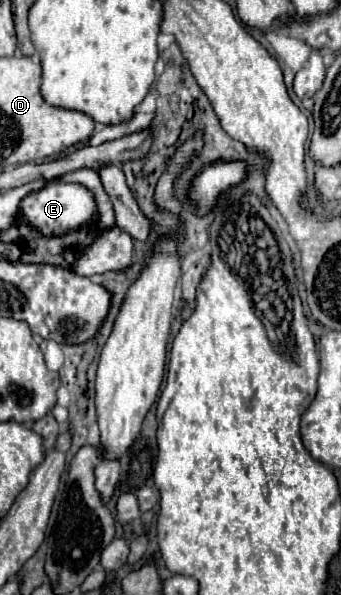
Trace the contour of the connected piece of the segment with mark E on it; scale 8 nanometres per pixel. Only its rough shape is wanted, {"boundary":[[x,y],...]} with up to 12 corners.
{"boundary":[[49,180],[21,198],[17,216],[43,236],[95,224],[83,184]]}

